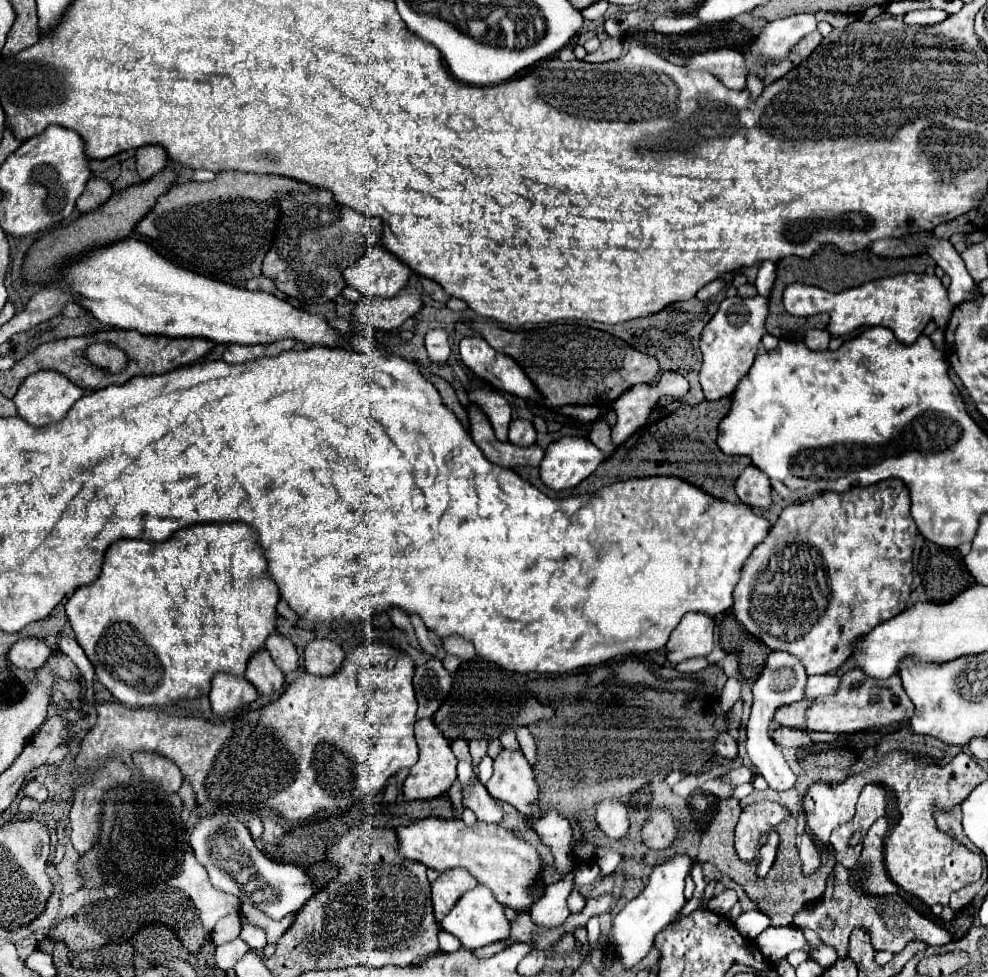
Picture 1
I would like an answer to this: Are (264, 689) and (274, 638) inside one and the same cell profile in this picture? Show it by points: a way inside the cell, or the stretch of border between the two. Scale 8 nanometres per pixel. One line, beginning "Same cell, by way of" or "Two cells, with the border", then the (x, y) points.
Two cells, with the border (265, 648), (270, 653), (270, 656), (272, 656), (272, 660), (274, 660), (274, 662), (280, 667), (280, 670), (283, 670), (283, 673), (287, 676)

